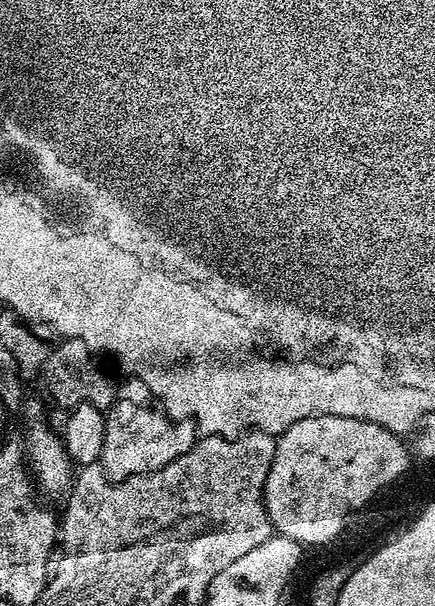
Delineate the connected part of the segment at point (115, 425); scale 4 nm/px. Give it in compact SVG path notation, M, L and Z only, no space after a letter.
M135 378L127 379L117 386L116 397L112 405L106 408L104 440L98 461L114 480L157 472L162 466L174 462L174 458L189 452L198 439L198 429L191 419L173 418L158 407L152 391L143 382Z

